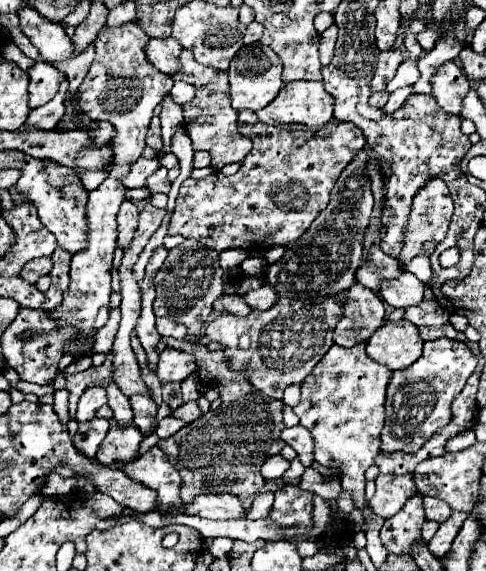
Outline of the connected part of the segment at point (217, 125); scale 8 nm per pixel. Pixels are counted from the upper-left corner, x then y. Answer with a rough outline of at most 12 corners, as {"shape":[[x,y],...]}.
{"shape":[[179,55],[171,77],[195,87],[183,105],[193,149],[211,167],[243,161],[253,143],[237,131],[227,71]]}

